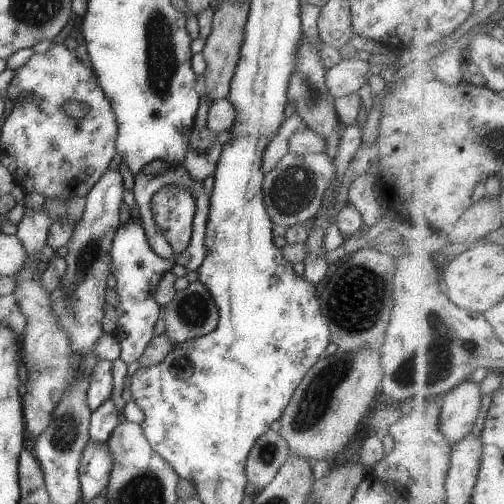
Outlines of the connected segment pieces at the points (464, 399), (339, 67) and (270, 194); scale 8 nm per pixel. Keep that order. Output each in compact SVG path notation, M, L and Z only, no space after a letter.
M468 381L452 389L442 398L441 430L452 450L474 432L476 421L485 403L481 390L481 383L474 384Z
M361 56L356 59L341 59L327 69L323 78L327 93L335 100L356 93L367 82L367 63L365 57Z
M288 151L271 171L263 174L260 192L265 213L272 224L287 229L301 225L318 212L334 180L335 168L332 158L325 153L295 155Z

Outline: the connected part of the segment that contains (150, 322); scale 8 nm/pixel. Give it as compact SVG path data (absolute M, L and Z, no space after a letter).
M130 219L116 229L111 247L109 248L110 274L115 277L115 293L119 304L115 306L115 329L112 336L120 345L121 362L129 365L137 361L152 338L152 329L160 315L161 307L153 299L154 285L160 280L163 272L171 269L171 260L162 260L147 245L143 228L139 220Z

